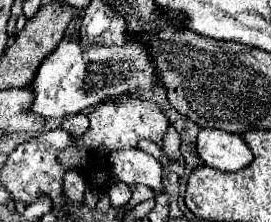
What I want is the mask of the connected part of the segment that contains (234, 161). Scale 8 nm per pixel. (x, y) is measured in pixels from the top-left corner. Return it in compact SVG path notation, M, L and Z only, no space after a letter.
M217 129L199 131L197 155L205 165L221 171L239 171L253 161L253 153L241 135Z

